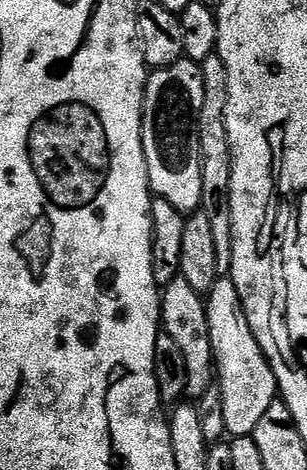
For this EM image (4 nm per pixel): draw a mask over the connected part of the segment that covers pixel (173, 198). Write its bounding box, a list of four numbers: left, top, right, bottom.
[141,60,203,216]

